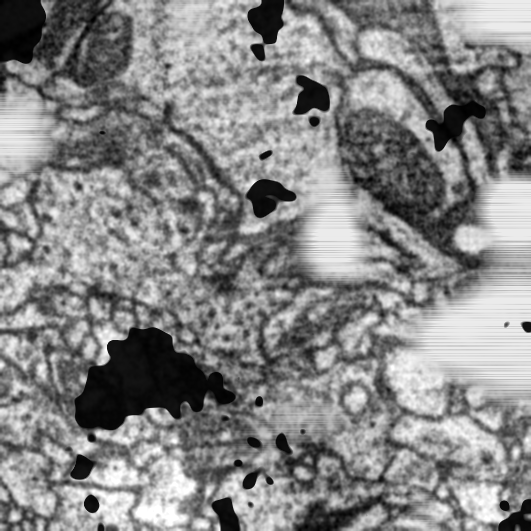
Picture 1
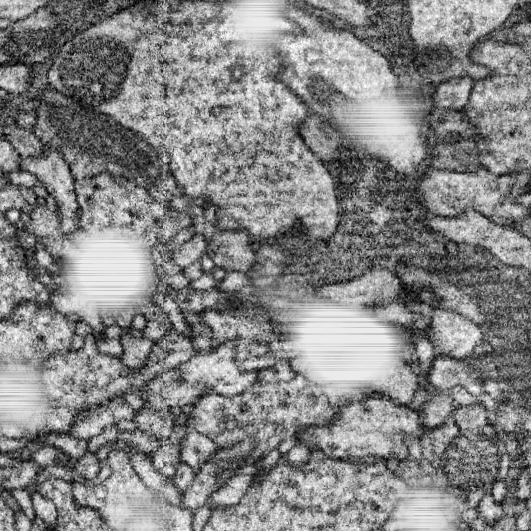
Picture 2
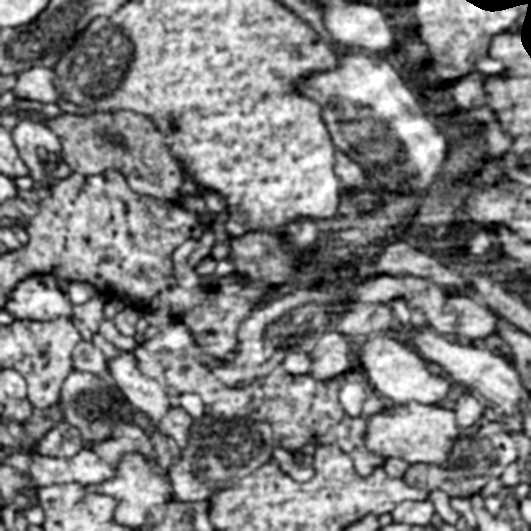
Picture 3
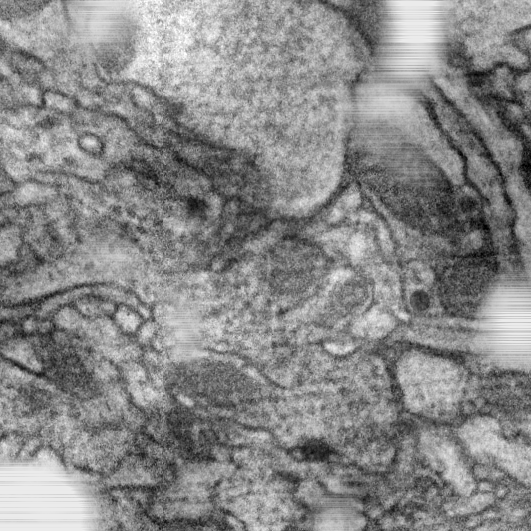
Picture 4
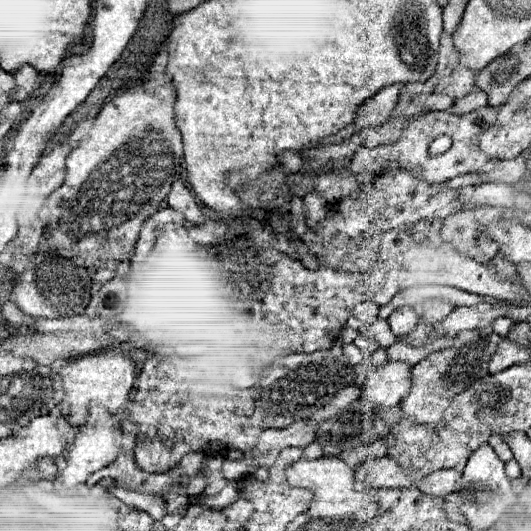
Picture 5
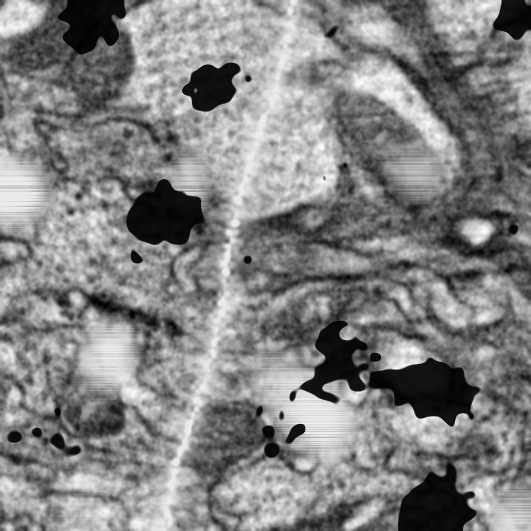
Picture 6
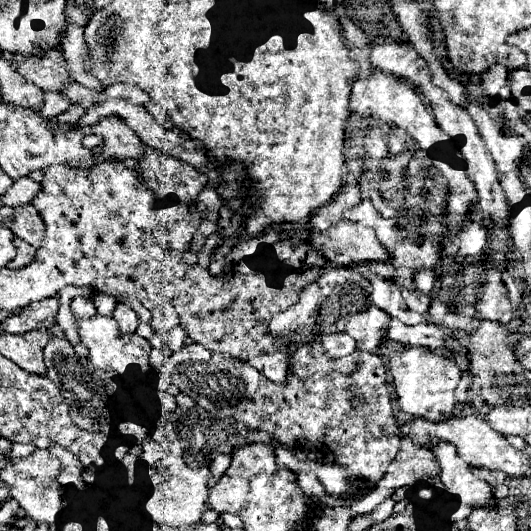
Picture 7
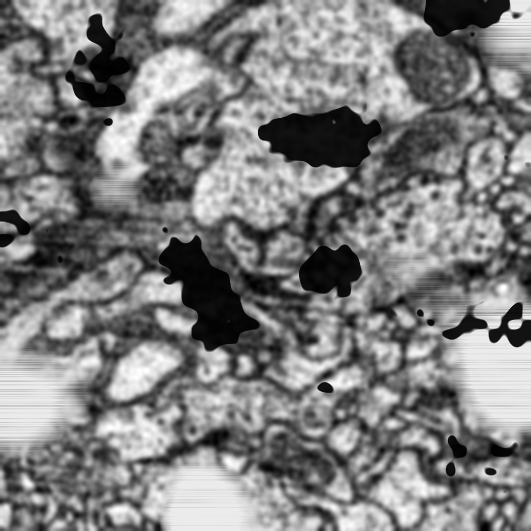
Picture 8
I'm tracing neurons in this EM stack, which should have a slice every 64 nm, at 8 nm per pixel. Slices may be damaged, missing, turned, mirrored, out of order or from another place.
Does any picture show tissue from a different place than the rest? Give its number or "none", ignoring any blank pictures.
none

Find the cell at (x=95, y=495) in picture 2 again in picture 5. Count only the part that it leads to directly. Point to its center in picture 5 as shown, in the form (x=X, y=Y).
(x=328, y=480)

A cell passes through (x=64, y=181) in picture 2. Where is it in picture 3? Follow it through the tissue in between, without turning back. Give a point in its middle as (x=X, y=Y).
(x=32, y=138)

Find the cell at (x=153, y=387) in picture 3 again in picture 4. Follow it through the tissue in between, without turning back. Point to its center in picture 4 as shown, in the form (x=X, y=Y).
(x=108, y=341)

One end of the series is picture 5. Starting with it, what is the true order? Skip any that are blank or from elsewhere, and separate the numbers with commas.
5, 4, 7, 1, 6, 3, 8, 2

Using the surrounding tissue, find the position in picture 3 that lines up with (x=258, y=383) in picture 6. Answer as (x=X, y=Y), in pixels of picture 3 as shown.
(x=256, y=392)

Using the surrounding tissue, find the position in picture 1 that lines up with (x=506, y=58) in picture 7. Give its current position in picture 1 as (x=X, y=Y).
(x=506, y=58)

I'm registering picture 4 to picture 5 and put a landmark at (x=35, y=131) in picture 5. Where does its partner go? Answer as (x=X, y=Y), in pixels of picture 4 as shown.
(x=495, y=131)

